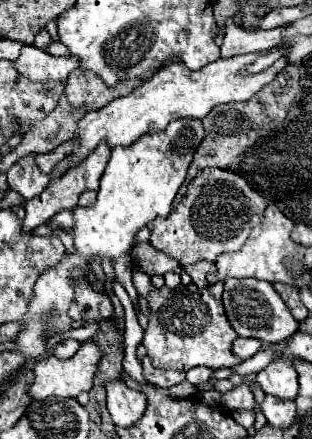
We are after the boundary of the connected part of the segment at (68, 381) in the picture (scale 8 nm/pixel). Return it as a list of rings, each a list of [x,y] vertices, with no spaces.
[[[93,339],[85,341],[75,357],[57,359],[55,355],[45,355],[35,365],[35,381],[29,389],[29,395],[33,399],[47,399],[47,397],[77,397],[81,391],[89,391],[93,387],[93,375],[97,371],[97,363],[101,357],[103,351]]]

